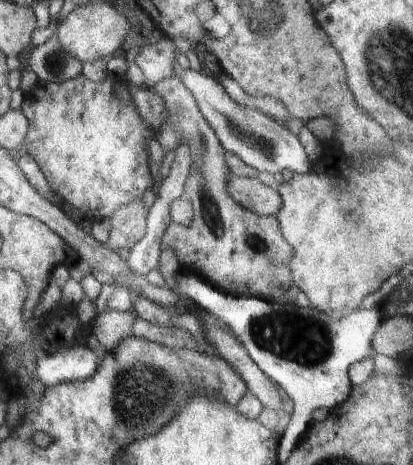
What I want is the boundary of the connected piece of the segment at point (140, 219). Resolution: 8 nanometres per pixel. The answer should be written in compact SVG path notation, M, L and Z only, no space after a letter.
M142 201L118 209L109 217L112 227L106 246L123 255L130 252L146 234L147 212Z

